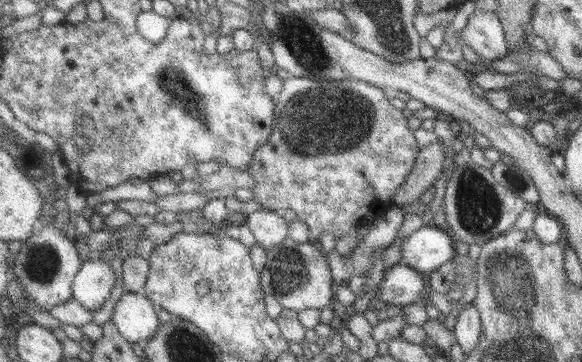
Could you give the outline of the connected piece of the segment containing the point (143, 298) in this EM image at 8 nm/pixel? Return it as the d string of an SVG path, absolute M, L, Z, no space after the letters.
M125 292L116 302L110 320L130 343L143 345L158 332L161 320L158 307L143 293Z

